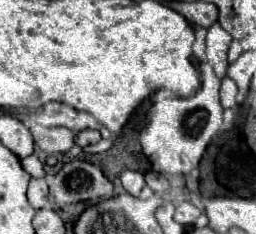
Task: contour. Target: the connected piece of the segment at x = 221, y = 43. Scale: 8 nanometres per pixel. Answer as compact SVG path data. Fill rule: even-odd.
M214 22L206 30L206 60L212 64L218 78L226 74L226 68L228 68L226 52L230 44L232 44L232 36L226 30L222 30L218 22Z

